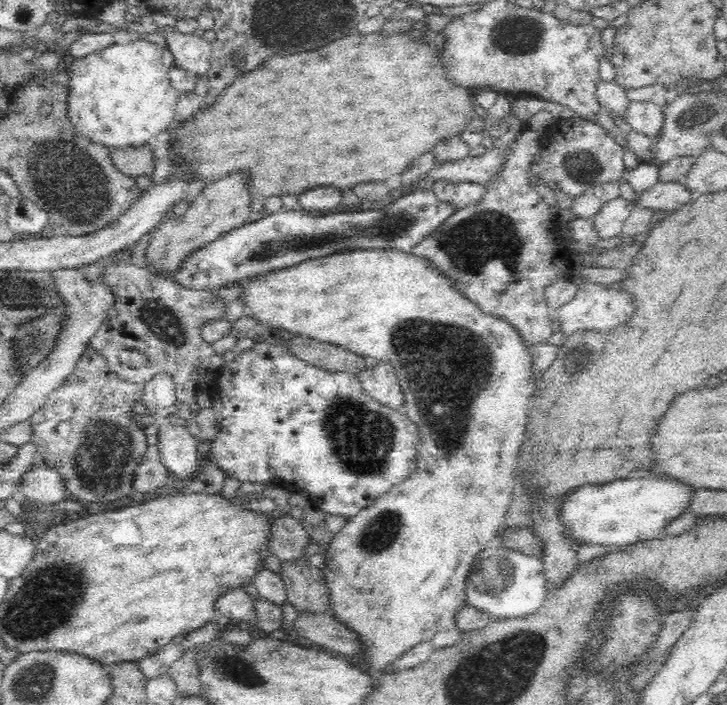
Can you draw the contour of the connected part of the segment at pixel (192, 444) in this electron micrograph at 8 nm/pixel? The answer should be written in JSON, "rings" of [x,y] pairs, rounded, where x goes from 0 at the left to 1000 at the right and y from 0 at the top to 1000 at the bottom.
{"rings":[[[234,600],[223,604],[216,616],[220,645],[238,678],[259,682],[283,651],[272,644],[272,624],[260,607]]]}

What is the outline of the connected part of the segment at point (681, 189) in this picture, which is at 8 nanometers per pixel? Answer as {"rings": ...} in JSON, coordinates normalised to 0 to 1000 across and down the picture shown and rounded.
{"rings":[[[905,257],[886,275],[875,275],[873,289],[883,295],[900,296],[915,304],[935,298],[938,292],[952,287],[952,270],[935,258]]]}

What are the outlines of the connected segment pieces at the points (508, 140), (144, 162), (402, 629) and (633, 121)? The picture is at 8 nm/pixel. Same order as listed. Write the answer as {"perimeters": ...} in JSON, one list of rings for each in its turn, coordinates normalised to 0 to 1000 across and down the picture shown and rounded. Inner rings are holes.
{"perimeters":[[[[721,172],[717,182],[696,186],[682,196],[675,214],[659,213],[649,216],[641,224],[624,230],[602,231],[589,244],[589,258],[608,254],[619,258],[645,258],[655,261],[671,261],[685,252],[685,247],[696,235],[696,224],[704,218],[704,210],[710,207],[713,193],[725,183]]],[[[206,206],[188,209],[176,207],[176,210],[155,211],[149,209],[154,217],[154,228],[162,237],[164,243],[176,250],[209,250],[215,230],[212,230],[212,213]]],[[[481,353],[426,367],[393,382],[352,390],[337,399],[337,409],[330,414],[329,423],[336,424],[340,448],[374,467],[388,467],[399,474],[421,475],[472,491],[488,502],[523,513],[534,513],[546,528],[556,565],[554,584],[564,599],[572,603],[576,614],[567,661],[563,662],[563,671],[539,689],[532,699],[523,702],[509,718],[501,719],[477,736],[473,748],[451,772],[451,780],[446,786],[448,806],[444,809],[457,850],[454,871],[479,884],[487,895],[495,898],[498,912],[503,912],[508,919],[499,933],[509,942],[509,949],[530,953],[536,950],[541,936],[565,916],[580,909],[593,909],[605,894],[630,892],[626,877],[627,871],[642,858],[641,826],[649,800],[655,790],[670,777],[671,767],[688,752],[688,746],[696,738],[699,721],[704,715],[704,681],[707,681],[707,667],[713,661],[713,641],[715,641],[715,633],[721,630],[724,601],[729,596],[728,584],[735,576],[740,550],[744,550],[744,542],[740,542],[737,536],[732,499],[726,496],[728,487],[721,484],[719,474],[696,451],[666,445],[666,440],[655,428],[649,428],[638,417],[638,411],[629,407],[622,393],[616,394],[602,380],[597,380],[594,372],[587,366],[547,353]],[[572,451],[578,460],[575,462],[564,460],[564,454],[572,454]]],[[[867,145],[861,159],[861,173],[875,187],[883,187],[897,201],[908,196],[913,182],[913,150],[900,145]]]]}

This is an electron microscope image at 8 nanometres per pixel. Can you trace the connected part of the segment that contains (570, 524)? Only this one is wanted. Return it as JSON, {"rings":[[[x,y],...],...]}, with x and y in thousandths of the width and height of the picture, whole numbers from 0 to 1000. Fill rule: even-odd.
{"rings":[[[891,672],[889,678],[847,681],[834,689],[803,689],[787,701],[776,721],[770,718],[766,723],[777,743],[776,759],[801,765],[803,772],[838,776],[845,783],[864,780],[869,773],[889,766],[900,766],[911,752],[916,752],[919,743],[949,723],[956,704],[957,692],[944,684],[922,675]]]}

